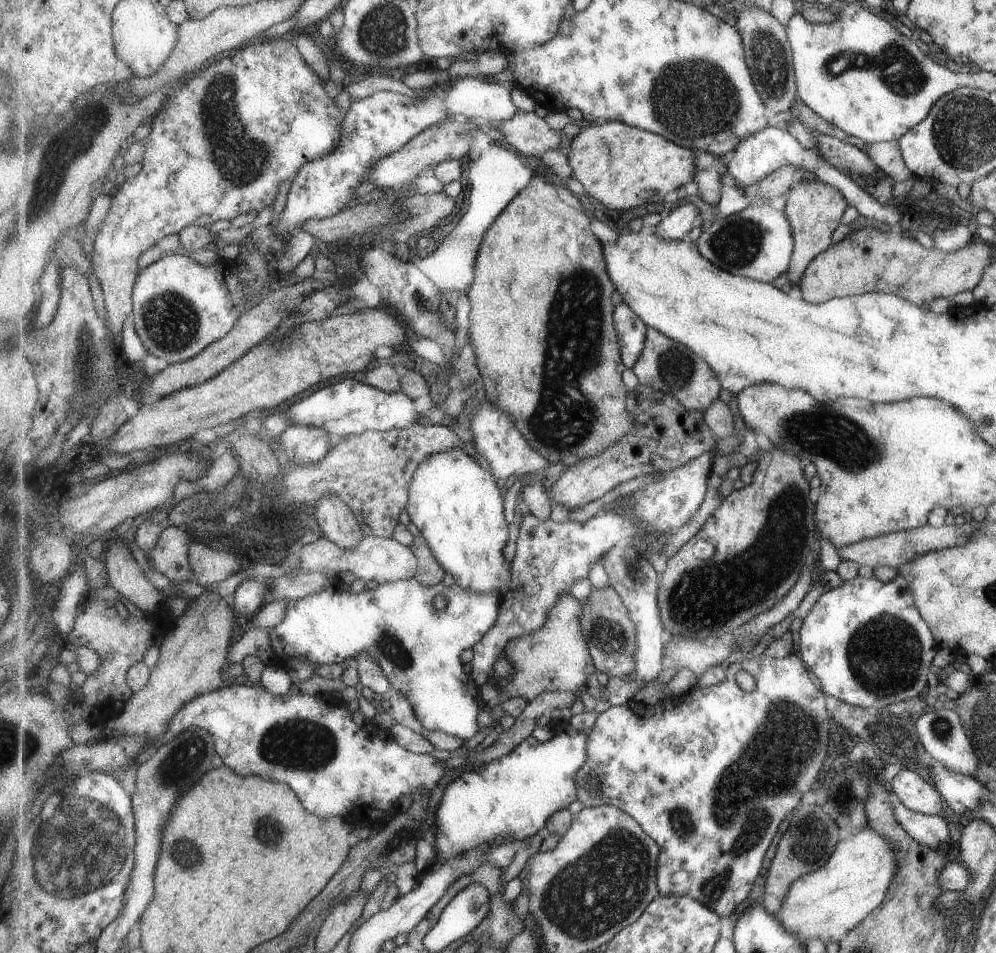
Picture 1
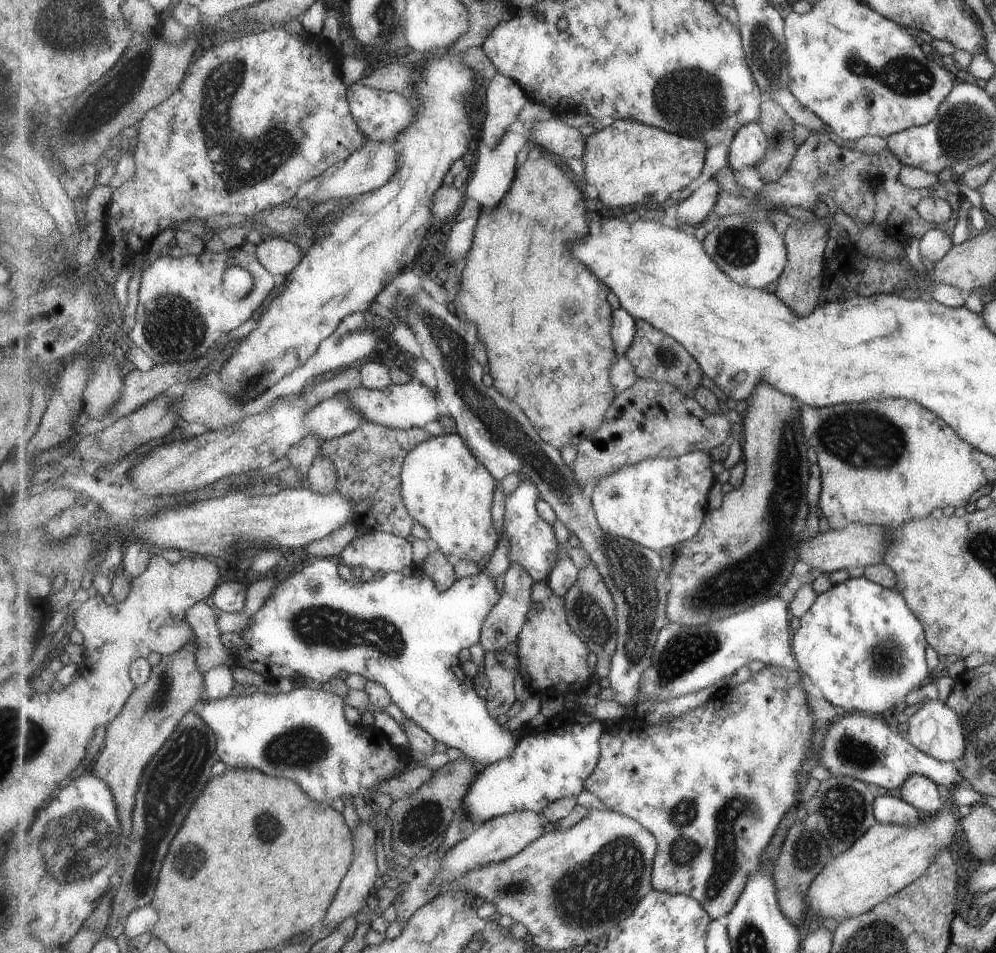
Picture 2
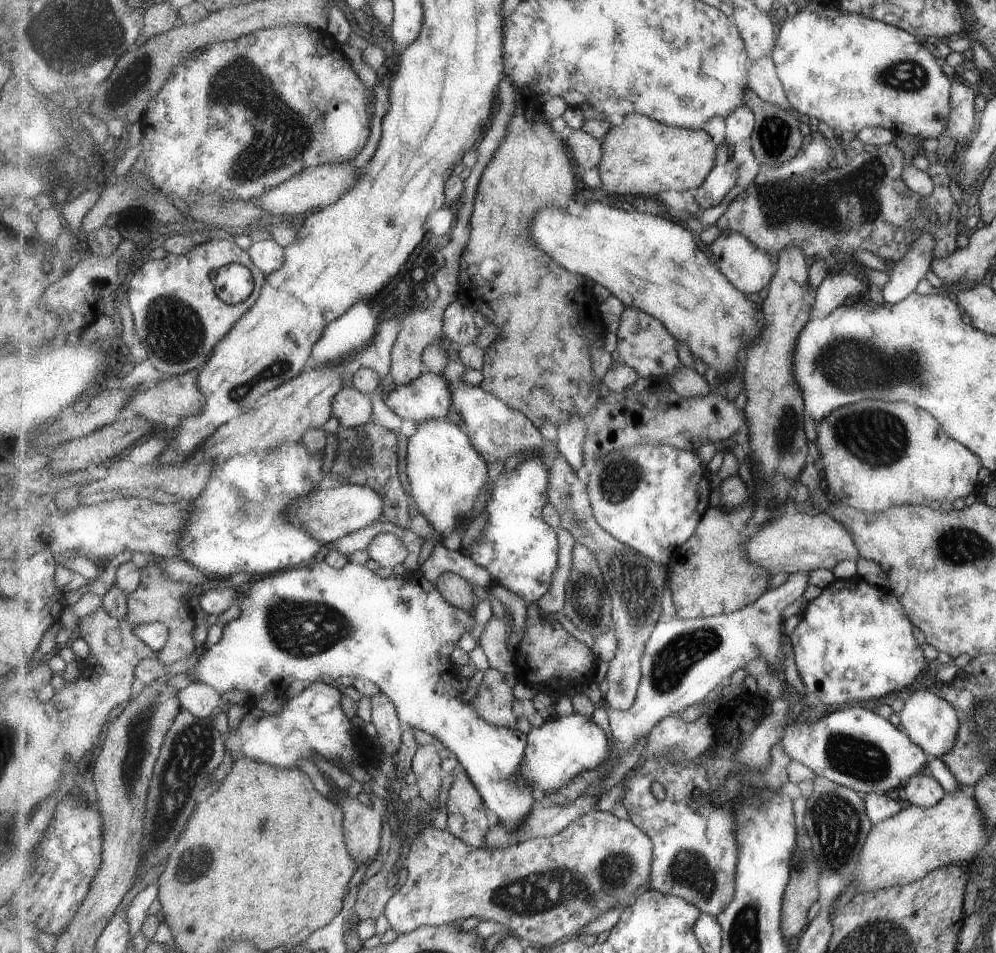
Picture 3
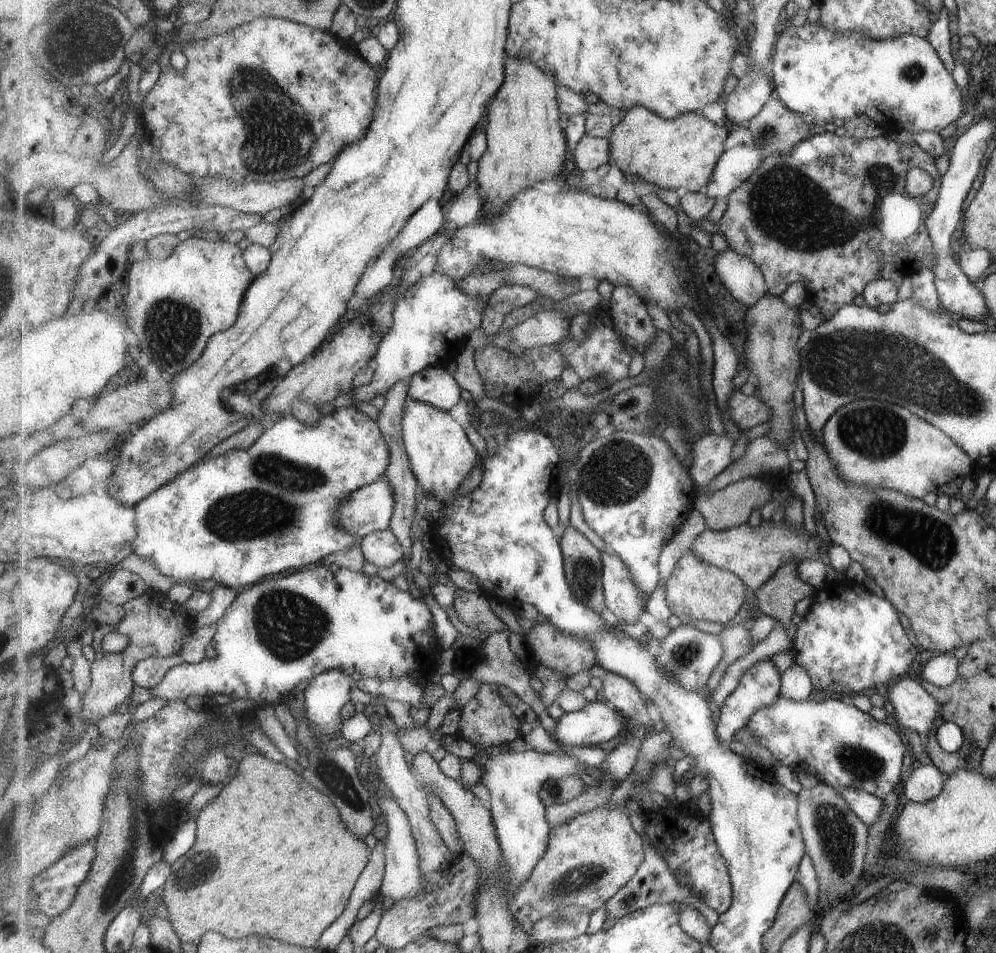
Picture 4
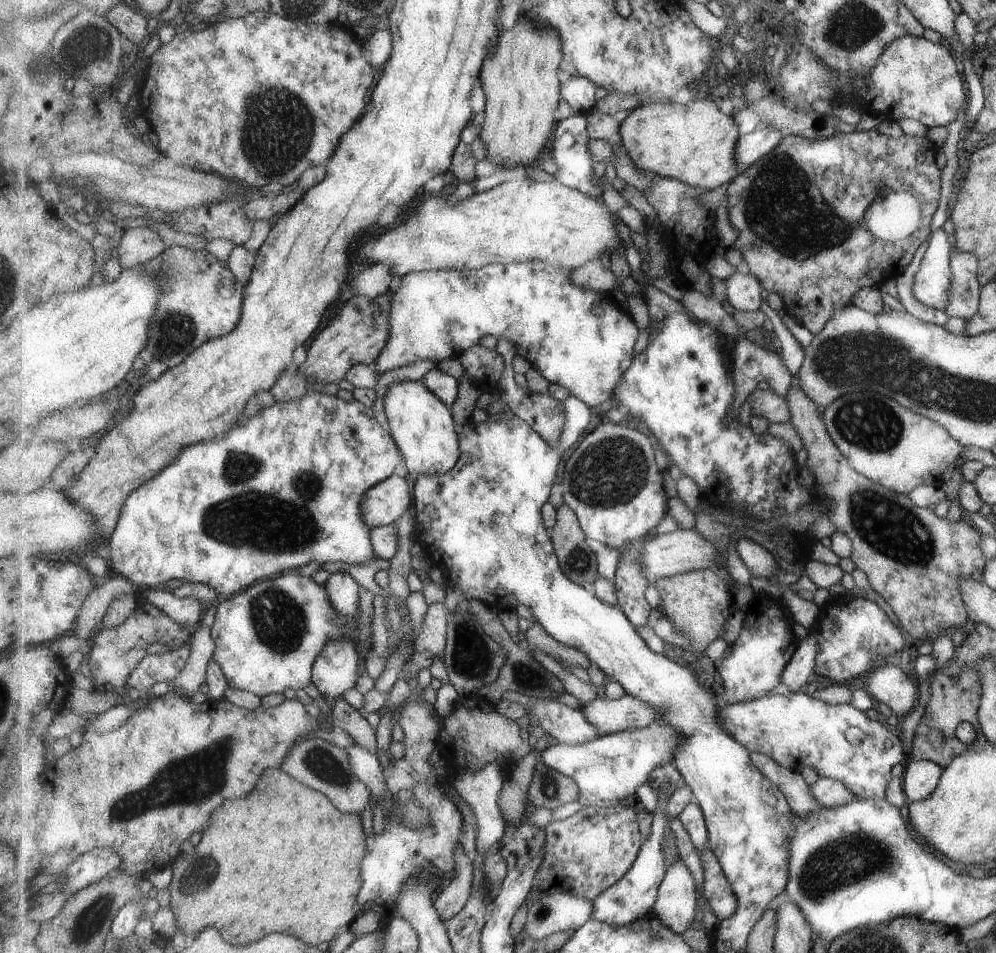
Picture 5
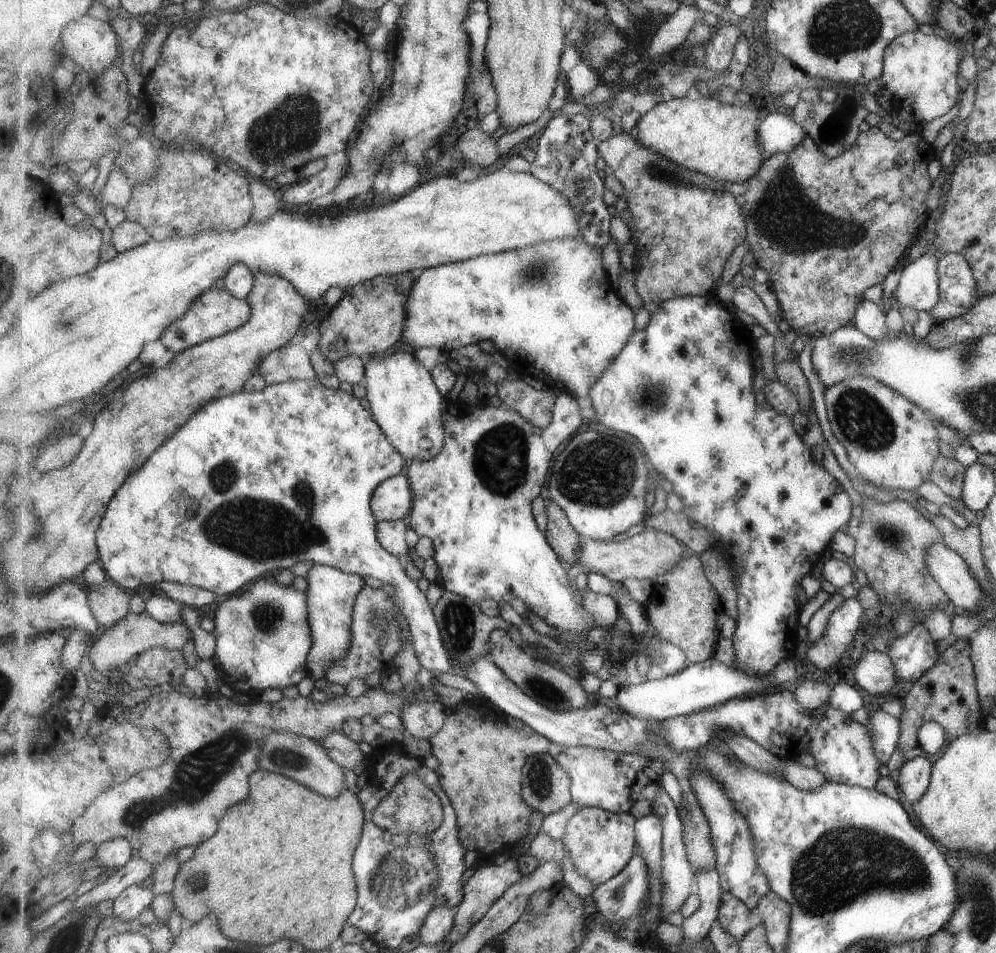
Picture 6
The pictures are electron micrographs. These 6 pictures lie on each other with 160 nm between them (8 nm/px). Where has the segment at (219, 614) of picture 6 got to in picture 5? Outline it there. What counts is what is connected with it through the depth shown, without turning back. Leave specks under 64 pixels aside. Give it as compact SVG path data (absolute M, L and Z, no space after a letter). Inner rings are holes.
M293 572L291 574L284 573L277 578L269 577L266 579L261 579L260 581L257 581L251 585L249 588L245 589L243 592L223 598L218 602L217 612L215 614L215 620L212 626L212 635L216 640L216 652L214 653L214 656L215 661L217 664L219 664L222 672L227 678L227 684L229 687L251 691L259 696L259 698L261 696L267 696L267 694L271 694L271 692L285 692L287 688L291 688L295 691L301 690L303 688L307 688L309 684L313 683L313 667L316 664L317 657L321 654L321 651L324 650L328 644L328 641L338 641L342 637L350 637L356 644L356 647L361 648L361 644L359 644L359 636L361 636L361 630L359 630L361 622L359 622L359 618L361 618L361 612L357 611L352 616L352 619L346 619L340 612L337 612L337 609L332 603L330 592L324 586L325 584L317 584L317 582L313 580L313 575L301 576L301 574L297 572Z

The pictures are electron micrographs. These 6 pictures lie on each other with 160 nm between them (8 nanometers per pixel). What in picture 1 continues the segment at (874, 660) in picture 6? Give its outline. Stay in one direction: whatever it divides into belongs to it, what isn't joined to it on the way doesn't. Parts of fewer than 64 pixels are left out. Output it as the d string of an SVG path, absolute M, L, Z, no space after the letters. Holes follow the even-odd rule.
M937 707L925 714L921 714L917 718L914 728L915 736L925 752L935 761L935 764L942 765L947 770L951 770L951 772L959 772L959 774L964 776L973 777L973 774L977 772L977 766L979 766L980 761L977 760L972 742L964 732L959 714Z

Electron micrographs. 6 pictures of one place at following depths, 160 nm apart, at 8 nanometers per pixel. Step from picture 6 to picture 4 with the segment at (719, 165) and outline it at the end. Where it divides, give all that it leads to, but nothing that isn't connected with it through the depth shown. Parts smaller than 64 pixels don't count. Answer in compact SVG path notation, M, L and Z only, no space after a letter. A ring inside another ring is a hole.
M635 106L629 109L623 120L616 126L610 136L611 160L609 164L617 164L619 169L628 177L640 177L646 182L662 189L675 192L700 192L712 182L717 162L725 154L725 139L731 131L730 125L717 126L701 113L685 112L677 118L663 118L645 106Z

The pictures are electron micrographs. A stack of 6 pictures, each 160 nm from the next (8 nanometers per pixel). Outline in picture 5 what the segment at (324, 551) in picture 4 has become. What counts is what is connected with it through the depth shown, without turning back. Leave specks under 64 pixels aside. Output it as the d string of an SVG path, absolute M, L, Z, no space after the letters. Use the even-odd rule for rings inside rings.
M306 393L300 401L277 401L272 407L263 409L259 414L246 421L238 420L231 431L224 437L213 440L203 440L199 444L182 451L179 459L170 464L159 475L154 476L147 483L142 484L123 507L117 526L109 538L112 548L112 574L123 575L137 586L155 588L157 584L163 586L173 578L191 583L203 583L214 588L223 598L239 594L261 579L269 578L273 574L285 572L287 569L297 570L309 564L310 560L321 562L346 562L349 564L363 564L377 556L373 550L372 528L365 522L362 513L362 500L365 493L381 481L387 480L395 474L401 458L401 452L393 435L375 418L375 410L361 402L345 402L336 396ZM321 478L321 492L315 494L315 480Z

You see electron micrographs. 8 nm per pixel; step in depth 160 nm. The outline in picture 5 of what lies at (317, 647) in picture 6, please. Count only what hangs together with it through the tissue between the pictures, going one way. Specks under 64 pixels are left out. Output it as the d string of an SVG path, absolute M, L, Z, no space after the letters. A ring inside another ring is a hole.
M346 572L331 574L324 586L332 598L332 603L346 619L352 616L359 608L359 584L357 580ZM350 637L328 644L317 657L312 682L321 697L334 708L339 699L356 688L359 680L359 652Z

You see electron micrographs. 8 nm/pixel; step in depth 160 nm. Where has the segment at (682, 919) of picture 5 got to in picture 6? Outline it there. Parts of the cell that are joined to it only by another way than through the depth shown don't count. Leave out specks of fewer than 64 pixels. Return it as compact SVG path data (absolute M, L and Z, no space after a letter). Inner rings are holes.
M659 787L662 791L657 793L657 796L651 801L651 809L653 814L658 814L663 822L663 840L664 840L664 856L663 856L663 898L661 900L661 910L663 910L663 919L673 912L679 912L683 908L683 904L687 902L689 896L695 894L697 879L693 872L693 866L687 858L687 848L683 842L683 822L679 816L679 807L673 801L673 798L667 792Z

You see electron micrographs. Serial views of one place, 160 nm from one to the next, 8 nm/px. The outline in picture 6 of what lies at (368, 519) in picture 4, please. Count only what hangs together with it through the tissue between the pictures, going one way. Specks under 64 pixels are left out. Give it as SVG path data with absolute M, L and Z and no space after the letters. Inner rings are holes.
M395 475L376 489L372 508L376 520L408 520L414 506L412 484L408 476Z

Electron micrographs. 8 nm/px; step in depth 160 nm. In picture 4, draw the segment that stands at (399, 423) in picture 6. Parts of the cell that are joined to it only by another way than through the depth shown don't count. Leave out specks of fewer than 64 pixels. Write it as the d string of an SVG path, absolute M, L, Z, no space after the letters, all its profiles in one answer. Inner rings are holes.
M411 398L407 400L401 424L403 440L418 484L441 504L453 502L458 496L459 486L481 459L477 456L475 446L469 442L465 428L447 410Z

